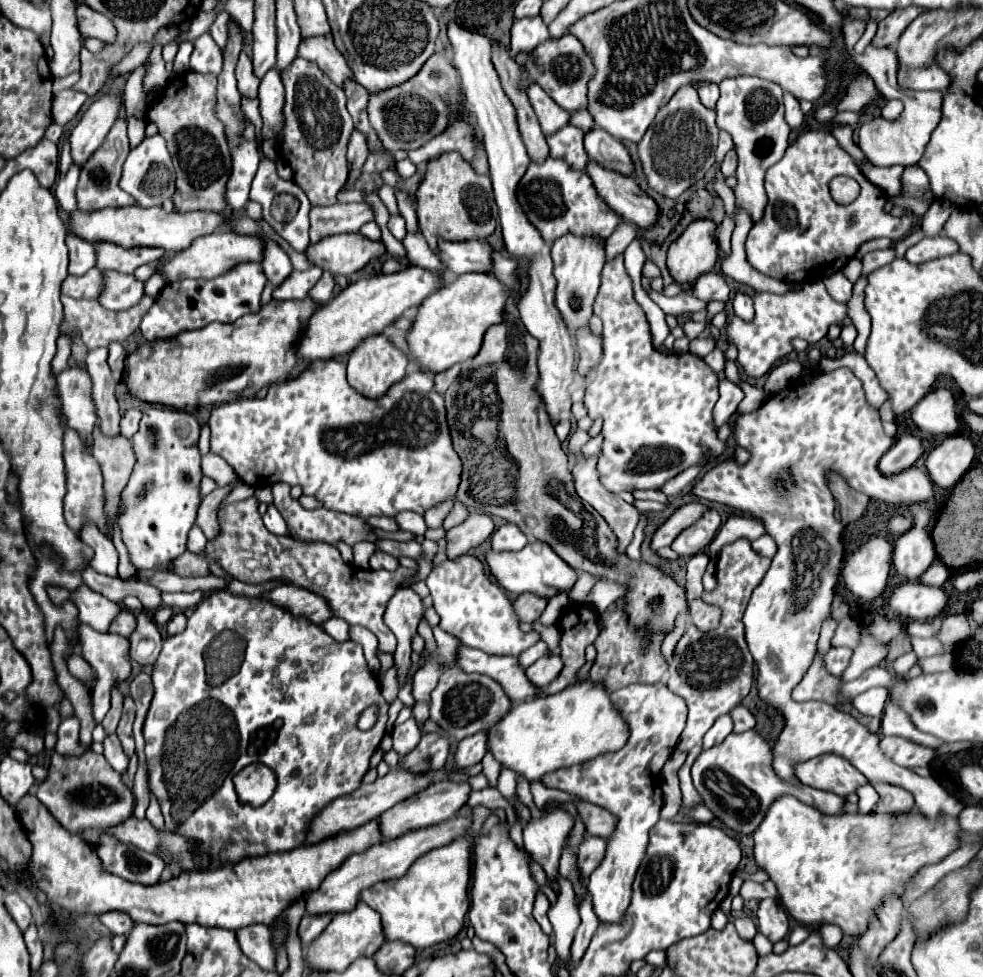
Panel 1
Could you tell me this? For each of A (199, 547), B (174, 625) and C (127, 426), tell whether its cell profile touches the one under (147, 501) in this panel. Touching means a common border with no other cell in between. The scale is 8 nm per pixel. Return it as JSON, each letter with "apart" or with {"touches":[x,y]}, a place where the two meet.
{"A":{"touches":[187,536]},"B":"apart","C":{"touches":[139,426]}}

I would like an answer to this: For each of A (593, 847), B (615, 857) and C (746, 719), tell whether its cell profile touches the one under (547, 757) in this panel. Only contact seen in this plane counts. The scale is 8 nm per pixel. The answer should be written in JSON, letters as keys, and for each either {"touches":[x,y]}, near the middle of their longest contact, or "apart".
{"A":"apart","B":{"touches":[607,752]},"C":"apart"}

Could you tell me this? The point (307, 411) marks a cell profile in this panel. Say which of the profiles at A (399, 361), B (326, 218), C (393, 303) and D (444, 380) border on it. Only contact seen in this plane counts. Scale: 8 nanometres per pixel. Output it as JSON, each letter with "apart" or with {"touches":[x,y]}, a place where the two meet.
{"A":{"touches":[364,395]},"B":"apart","C":{"touches":[326,359]},"D":{"touches":[433,386]}}

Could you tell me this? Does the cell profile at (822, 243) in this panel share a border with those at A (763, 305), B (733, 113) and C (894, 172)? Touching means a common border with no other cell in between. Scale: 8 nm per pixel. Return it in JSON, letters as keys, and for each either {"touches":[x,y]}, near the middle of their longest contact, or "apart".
{"A":{"touches":[813,281]},"B":{"touches":[764,185]},"C":{"touches":[873,183]}}

